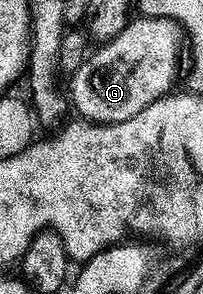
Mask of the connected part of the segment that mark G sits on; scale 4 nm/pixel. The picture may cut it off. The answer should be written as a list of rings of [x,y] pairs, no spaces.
[[[129,18],[122,33],[93,50],[83,65],[71,72],[70,103],[81,120],[104,124],[127,121],[175,88],[180,54],[186,51],[185,29],[172,19],[137,18]]]

